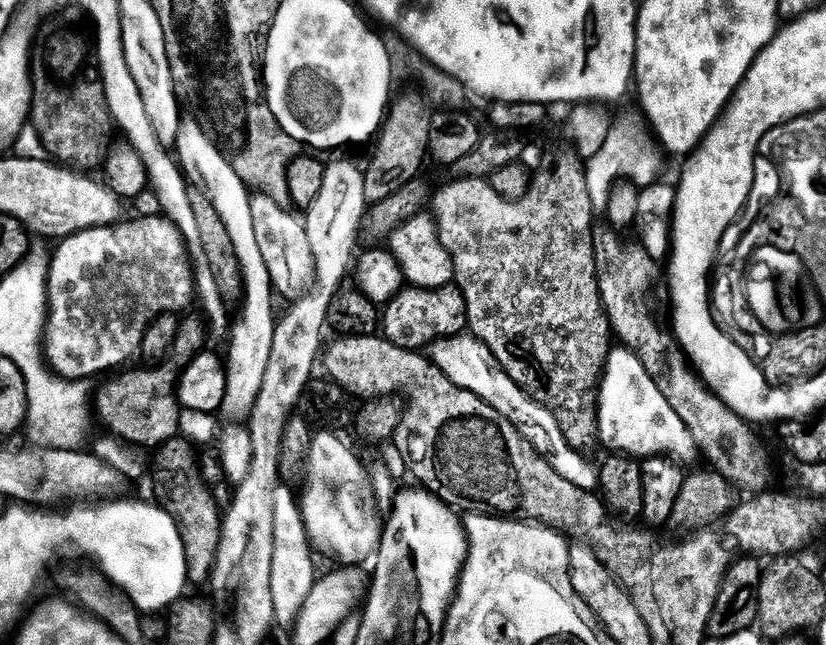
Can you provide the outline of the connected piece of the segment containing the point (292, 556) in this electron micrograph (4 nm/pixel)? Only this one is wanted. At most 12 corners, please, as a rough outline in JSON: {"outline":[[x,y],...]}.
{"outline":[[293,492],[274,494],[272,607],[291,625],[318,581]]}

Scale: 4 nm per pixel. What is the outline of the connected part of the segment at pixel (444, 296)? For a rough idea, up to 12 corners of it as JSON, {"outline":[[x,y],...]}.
{"outline":[[455,286],[405,287],[382,312],[383,335],[424,350],[459,337]]}

